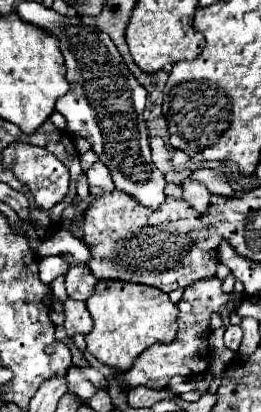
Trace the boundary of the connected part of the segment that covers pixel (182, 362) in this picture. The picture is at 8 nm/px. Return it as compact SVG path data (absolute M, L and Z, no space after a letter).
M212 276L212 278L204 278L198 280L194 284L190 284L184 290L182 300L178 302L178 336L172 344L154 344L148 350L142 352L142 356L138 356L132 364L130 370L126 370L122 374L122 378L118 378L118 384L122 388L136 388L136 386L146 386L146 388L164 388L168 384L168 380L172 376L196 376L206 372L208 364L210 364L210 346L209 335L212 332L210 328L210 314L218 312L220 306L232 298L232 294L224 294L222 292L222 280Z

